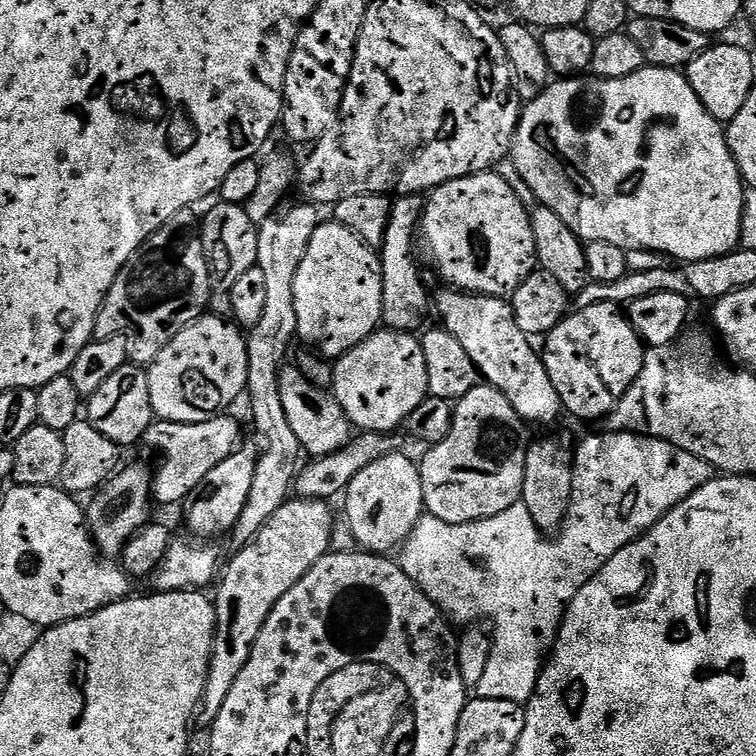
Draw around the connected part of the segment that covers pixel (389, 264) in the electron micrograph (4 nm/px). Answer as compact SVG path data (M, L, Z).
M423 195L396 196L392 200L390 222L386 222L386 238L378 250L382 266L382 314L383 327L394 332L415 333L416 328L423 329L424 315L430 312L430 292L420 277L420 268L416 265L416 248L412 238L416 238L420 226L420 217L424 215L426 200Z

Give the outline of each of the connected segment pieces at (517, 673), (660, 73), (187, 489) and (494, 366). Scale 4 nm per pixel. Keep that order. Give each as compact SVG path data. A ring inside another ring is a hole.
M601 430L597 436L586 437L574 448L572 500L555 539L541 532L522 502L494 518L465 524L442 522L442 518L425 514L400 545L398 563L420 587L422 594L438 605L453 625L472 626L477 622L490 625L490 662L486 662L486 674L482 674L475 695L482 700L505 700L527 705L540 683L542 665L555 649L556 637L561 635L564 612L574 594L578 594L578 590L582 590L582 586L586 586L586 582L590 582L590 578L594 578L594 574L598 574L598 570L602 570L618 550L643 536L670 509L678 507L713 476L714 469L702 462L702 458L694 458L694 454L686 454L686 450L670 446L670 442L635 432Z
M646 66L626 78L557 79L549 83L541 96L535 96L523 105L520 124L516 127L516 137L512 139L510 157L518 174L532 191L533 197L543 207L554 210L554 214L558 214L558 218L562 218L562 222L566 222L566 226L570 226L570 230L574 230L574 234L585 242L597 240L598 242L614 242L614 246L625 250L629 248L654 250L668 258L673 256L676 259L673 261L676 262L714 258L727 252L737 251L741 247L740 227L744 213L746 185L740 178L740 171L732 156L732 151L728 149L728 138L721 121L715 120L706 110L706 106L702 106L698 94L694 94L688 77L683 71L675 68Z
M217 414L211 416L206 422L198 422L197 424L179 424L178 422L170 422L169 420L157 419L146 430L143 443L149 444L152 448L160 451L160 465L155 465L154 479L152 482L152 496L160 504L176 504L187 501L188 495L195 490L198 482L202 482L202 478L206 478L206 474L210 474L210 470L214 470L214 466L218 466L218 462L226 462L226 458L230 458L230 454L234 454L242 443L240 437L240 424L234 417L228 416L232 414Z
M443 291L437 296L435 293L434 312L440 315L442 327L465 347L481 377L506 394L510 406L514 406L529 425L552 424L562 416L558 390L554 390L554 382L550 382L550 374L546 374L541 353L537 349L535 352L530 337L518 330L511 303L499 296L480 296L477 292Z

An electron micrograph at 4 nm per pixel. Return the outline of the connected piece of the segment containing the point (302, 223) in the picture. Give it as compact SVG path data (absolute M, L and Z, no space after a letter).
M311 202L289 203L272 213L270 218L258 224L258 258L256 267L262 270L266 282L266 307L262 310L262 319L247 333L248 341L248 387L246 401L252 407L252 420L264 439L264 448L259 449L256 457L256 469L252 471L250 498L242 510L242 518L232 528L230 539L233 549L239 550L254 540L266 526L266 522L284 503L290 499L294 481L301 467L302 449L290 422L286 422L286 410L282 410L282 396L278 394L278 374L289 359L288 347L297 339L296 315L294 314L294 274L306 258L310 238L314 230L322 223L317 205Z

